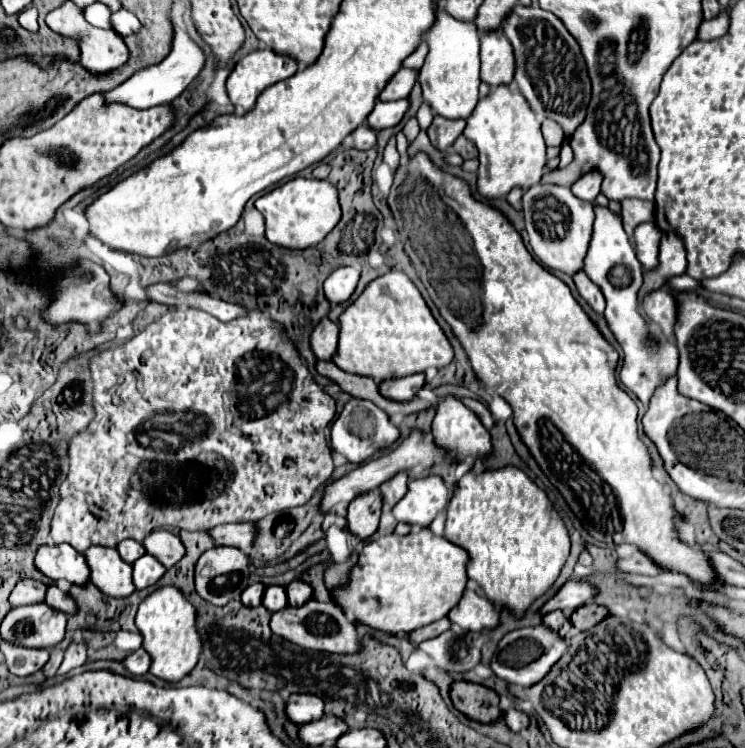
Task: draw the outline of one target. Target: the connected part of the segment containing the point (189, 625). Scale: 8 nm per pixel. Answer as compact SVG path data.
M162 586L148 594L138 608L136 626L144 636L144 648L152 656L150 672L162 680L182 680L198 662L202 650L202 634L198 632L198 610L176 586Z

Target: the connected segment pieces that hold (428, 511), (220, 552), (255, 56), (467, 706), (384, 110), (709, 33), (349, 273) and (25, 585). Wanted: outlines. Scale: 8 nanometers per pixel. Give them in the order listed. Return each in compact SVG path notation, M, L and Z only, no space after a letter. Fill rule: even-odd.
M426 476L408 482L406 496L392 508L398 522L412 526L430 526L430 522L446 508L450 490L440 476Z
M214 546L196 564L196 592L214 606L238 600L248 586L248 578L248 554L232 546Z
M270 48L254 50L238 60L226 80L230 102L234 106L250 110L254 108L254 102L264 88L290 78L292 74L296 74L296 70L298 62L290 56L276 54Z
M462 680L454 682L450 696L456 710L460 710L470 720L476 720L482 724L492 724L500 720L504 714L500 708L498 692L482 684L472 684L472 682L462 682Z
M394 100L394 102L376 102L374 110L368 114L366 124L372 130L382 130L382 128L392 128L396 126L404 112L408 110L408 100Z
M722 12L718 14L718 18L714 20L704 20L698 28L698 36L696 40L714 40L714 38L720 38L724 34L724 30L728 30L728 14Z
M356 268L334 270L324 282L326 298L330 302L346 302L358 284L358 278L360 278L360 272Z
M20 580L12 594L10 594L10 606L16 608L16 606L26 606L26 604L36 604L36 602L42 602L44 600L44 594L46 594L46 584L38 582L38 580Z

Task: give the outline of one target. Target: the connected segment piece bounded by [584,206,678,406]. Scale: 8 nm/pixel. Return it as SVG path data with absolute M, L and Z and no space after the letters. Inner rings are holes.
M594 206L596 222L592 242L588 246L588 254L584 258L584 272L592 282L596 282L606 296L604 316L608 320L610 330L624 350L624 364L620 370L620 382L638 396L638 400L646 406L654 388L668 376L672 376L678 368L678 350L674 342L658 342L650 352L644 346L648 338L648 322L638 312L638 290L642 286L642 264L636 258L632 244L622 228L622 216L612 212L608 206Z

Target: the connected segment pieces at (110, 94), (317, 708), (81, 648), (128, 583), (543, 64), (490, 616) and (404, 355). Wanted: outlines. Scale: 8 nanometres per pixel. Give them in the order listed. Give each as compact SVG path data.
M178 22L176 30L174 30L172 50L162 62L158 62L154 66L146 66L146 68L134 72L126 82L116 86L114 90L104 92L102 96L104 96L106 104L114 104L116 102L116 104L128 104L132 108L152 108L152 106L160 106L160 104L170 104L198 76L202 66L204 66L202 50L198 48L198 44L192 42L192 38L186 34L182 24Z
M292 694L286 704L286 714L296 724L308 724L324 716L324 700L316 694Z
M70 642L68 650L66 650L66 656L64 656L64 662L62 666L58 668L58 674L66 674L78 666L82 666L86 662L86 642Z
M90 546L84 552L90 568L90 580L108 596L126 598L136 588L132 584L132 566L126 564L116 548Z
M516 4L502 20L502 30L516 56L514 82L534 114L540 120L550 118L558 122L566 134L572 134L584 122L586 106L590 102L590 78L578 42L552 12L546 12L540 6Z
M470 586L464 592L464 598L452 608L452 614L448 614L448 618L468 632L482 632L488 628L492 630L500 624L500 612L496 612L496 606L492 606L492 600L488 600L486 596L480 596Z
M388 272L376 280L372 280L366 290L350 304L340 316L340 342L334 362L352 374L370 376L376 382L388 378L400 378L416 372L424 372L426 368L444 368L454 360L454 348L448 342L444 330L434 320L430 308L426 306L422 294L412 284L412 280L404 272Z

